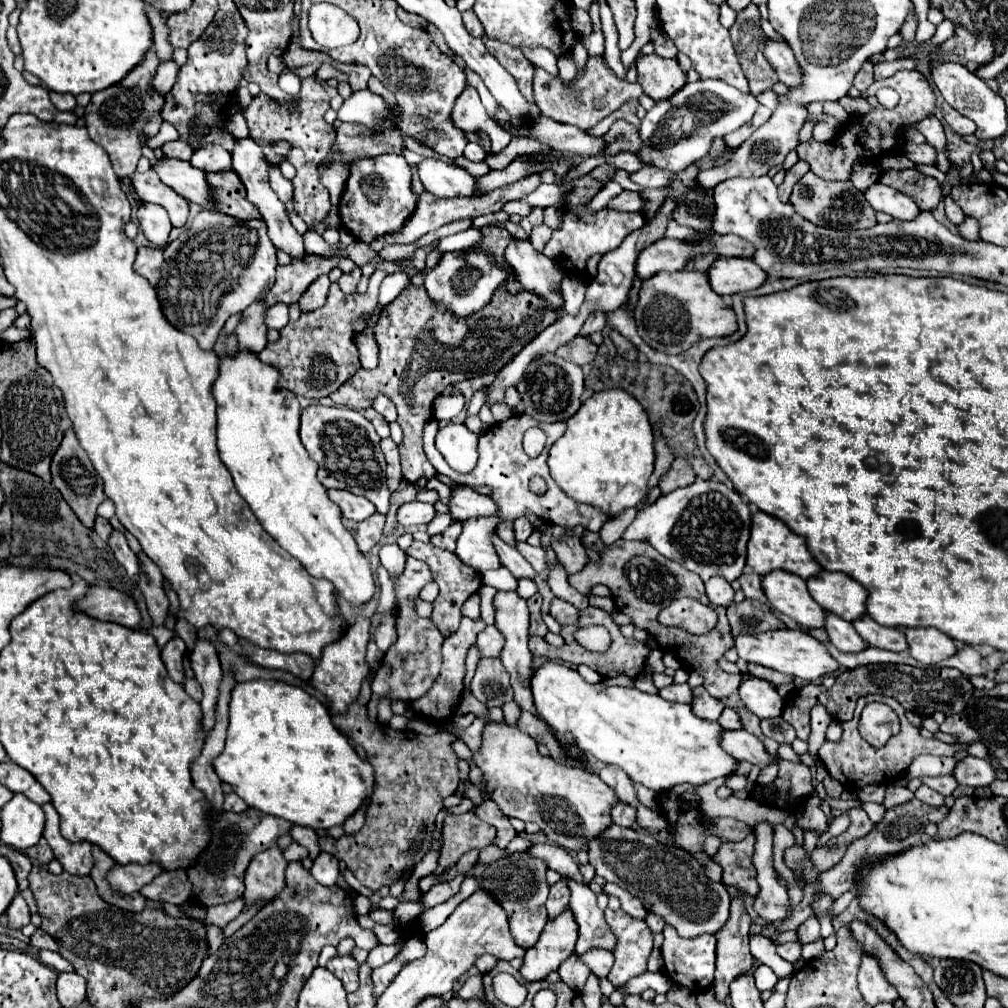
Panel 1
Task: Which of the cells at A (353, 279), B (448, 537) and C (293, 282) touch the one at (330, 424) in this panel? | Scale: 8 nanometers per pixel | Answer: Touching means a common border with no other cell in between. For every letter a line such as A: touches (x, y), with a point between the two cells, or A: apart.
A: apart
B: apart
C: apart

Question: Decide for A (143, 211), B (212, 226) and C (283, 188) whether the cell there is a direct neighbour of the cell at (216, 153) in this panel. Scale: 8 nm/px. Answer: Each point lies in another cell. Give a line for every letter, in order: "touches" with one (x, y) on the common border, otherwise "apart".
A: apart
B: apart
C: apart

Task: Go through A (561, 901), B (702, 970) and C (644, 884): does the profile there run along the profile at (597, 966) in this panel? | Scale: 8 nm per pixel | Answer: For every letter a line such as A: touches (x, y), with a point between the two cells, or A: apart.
A: apart
B: apart
C: apart

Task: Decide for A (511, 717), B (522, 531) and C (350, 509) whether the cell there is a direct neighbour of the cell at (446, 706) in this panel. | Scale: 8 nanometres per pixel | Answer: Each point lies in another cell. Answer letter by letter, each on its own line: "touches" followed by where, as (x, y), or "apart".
A: apart
B: apart
C: apart

